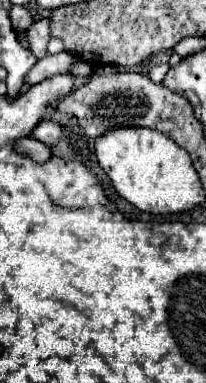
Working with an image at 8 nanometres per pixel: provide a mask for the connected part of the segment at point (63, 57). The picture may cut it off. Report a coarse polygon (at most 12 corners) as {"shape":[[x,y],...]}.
{"shape":[[47,55],[29,71],[35,85],[55,75],[73,75],[73,55]]}

